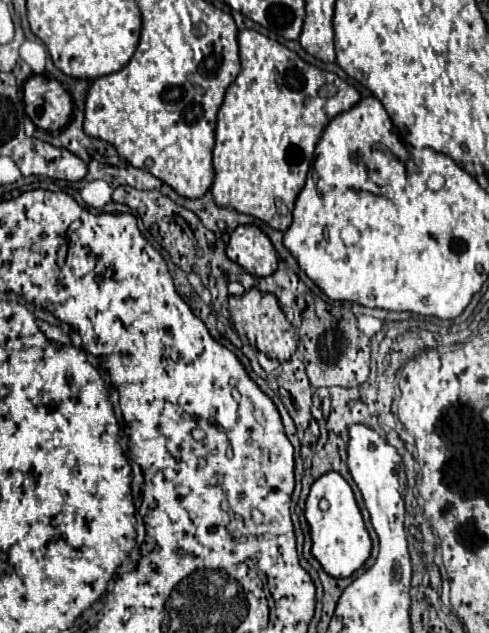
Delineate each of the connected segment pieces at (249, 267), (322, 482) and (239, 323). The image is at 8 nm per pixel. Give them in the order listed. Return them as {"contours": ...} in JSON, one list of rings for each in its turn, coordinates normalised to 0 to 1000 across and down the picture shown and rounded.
{"contours":[[[[515,354],[487,357],[470,370],[462,401],[470,411],[487,414],[503,430],[524,439],[552,436],[569,417],[569,404],[552,376]]],[[[683,742],[658,749],[634,771],[622,809],[638,834],[638,875],[650,882],[658,897],[683,913],[712,913],[736,900],[757,878],[761,853],[744,831],[716,765]]],[[[511,455],[495,468],[470,468],[466,471],[466,490],[470,502],[479,509],[479,518],[487,524],[519,524],[524,528],[524,550],[540,556],[548,566],[564,566],[573,572],[589,569],[605,556],[605,537],[601,537],[601,518],[585,506],[569,471],[552,461],[532,461],[528,455]]]]}

